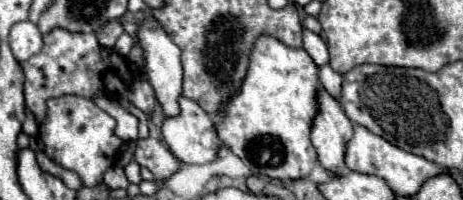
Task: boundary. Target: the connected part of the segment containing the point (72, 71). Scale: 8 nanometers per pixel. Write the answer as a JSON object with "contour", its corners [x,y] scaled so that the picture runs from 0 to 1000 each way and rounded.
{"contour":[[[108,155],[95,175],[95,235],[73,285],[43,315],[52,365],[52,505],[56,535],[78,575],[82,605],[95,595],[99,505],[130,475],[173,475],[199,495],[199,475],[242,475],[255,485],[259,445],[281,495],[285,525],[324,565],[333,545],[333,455],[324,415],[289,395],[281,325],[246,245],[225,245],[212,225],[207,175],[156,175],[147,155]]]}

